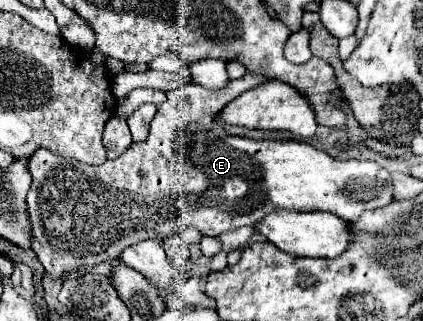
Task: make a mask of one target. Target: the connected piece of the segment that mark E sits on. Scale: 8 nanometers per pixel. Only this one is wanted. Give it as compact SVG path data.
M247 67L245 75L241 79L231 79L221 91L213 91L213 89L201 87L195 81L191 81L189 85L179 87L175 91L169 91L167 93L167 101L157 107L157 113L155 113L155 117L151 121L151 129L149 129L147 141L139 143L139 145L133 143L123 155L119 155L113 161L105 161L103 165L85 165L85 163L79 163L79 161L69 161L65 157L53 155L47 149L37 149L29 157L29 173L33 177L33 183L31 183L29 195L27 195L27 219L29 219L29 225L31 225L31 249L35 251L37 259L45 267L45 277L49 277L49 281L65 281L65 275L71 273L71 271L79 271L83 267L93 267L93 265L103 263L103 261L119 259L119 255L121 255L121 251L125 247L129 247L131 243L137 243L141 239L161 239L163 242L165 237L173 235L169 234L173 231L173 217L176 217L176 233L187 227L195 227L201 233L202 238L204 236L217 237L217 235L233 231L233 229L237 229L241 225L253 225L253 223L261 221L265 215L269 215L273 211L287 211L287 209L289 211L329 211L329 213L335 213L337 217L341 217L343 221L351 221L353 223L353 221L357 221L361 217L363 211L385 207L385 205L389 205L393 201L393 179L391 179L391 173L385 167L381 167L379 163L357 161L357 159L339 161L339 159L333 159L331 155L327 155L325 151L315 149L313 145L303 143L303 141L249 141L249 139L239 139L239 137L227 135L223 125L219 125L219 123L215 125L215 117L219 115L219 97L237 97L243 91L247 91L249 85L259 87L263 83L267 83L267 77L263 77L261 73L249 71L249 67Z

